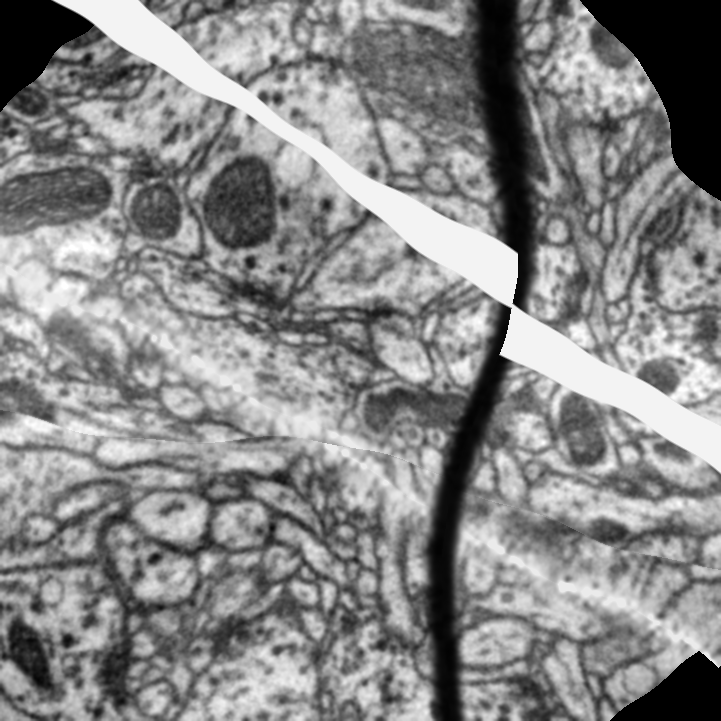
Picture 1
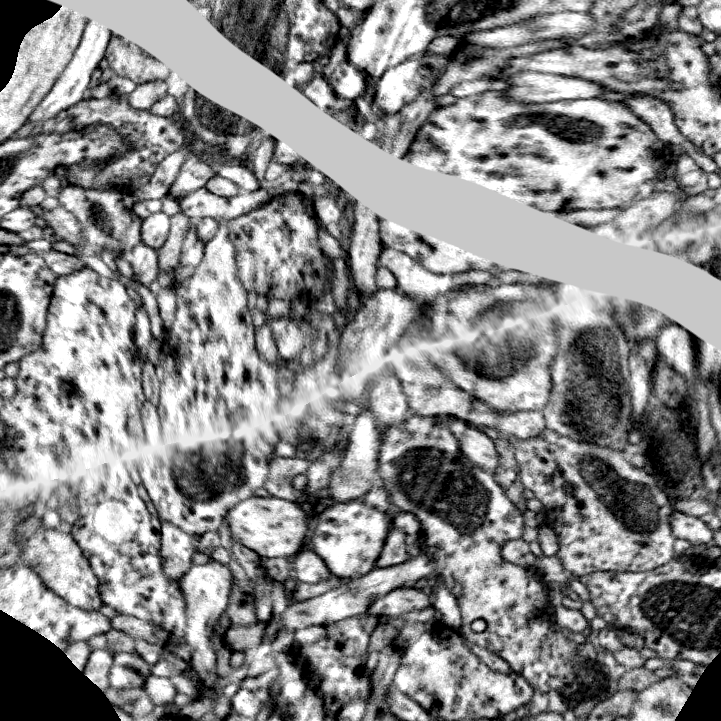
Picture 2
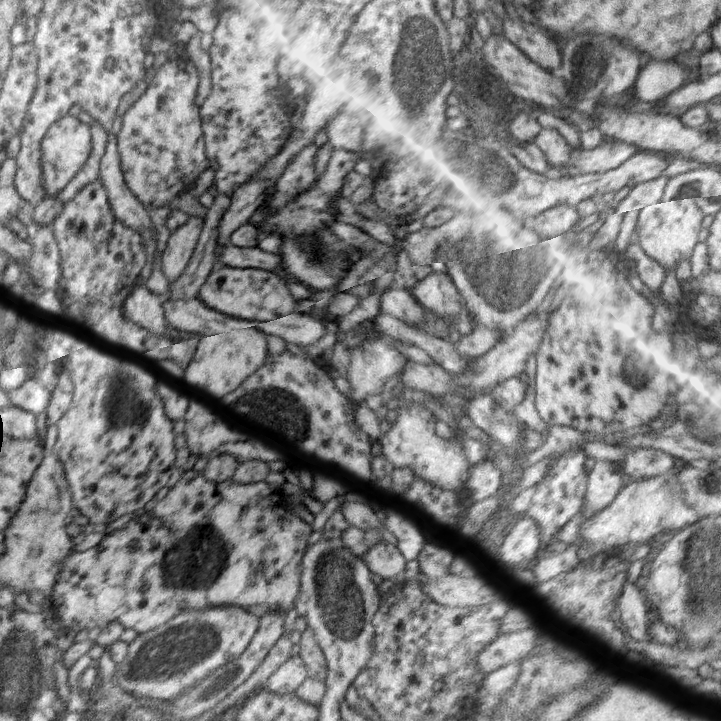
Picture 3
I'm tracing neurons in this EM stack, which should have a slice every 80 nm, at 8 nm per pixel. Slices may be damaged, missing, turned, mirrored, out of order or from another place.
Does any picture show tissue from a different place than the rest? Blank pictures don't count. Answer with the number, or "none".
none

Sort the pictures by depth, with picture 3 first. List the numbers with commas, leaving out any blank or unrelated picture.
3, 2, 1

